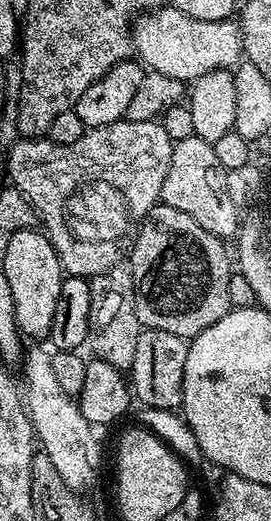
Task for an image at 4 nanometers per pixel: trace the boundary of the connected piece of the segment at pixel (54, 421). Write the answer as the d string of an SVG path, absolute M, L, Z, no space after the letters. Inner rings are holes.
M41 346L30 347L23 359L25 407L31 418L40 447L51 458L61 477L74 491L85 494L93 489L101 476L103 448L96 425L85 418L72 396L65 394L54 375L50 351ZM33 348L33 349L31 349Z

